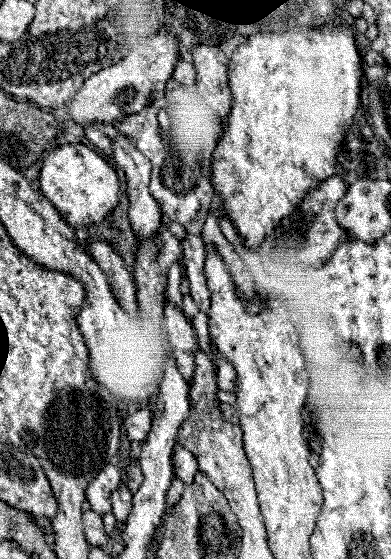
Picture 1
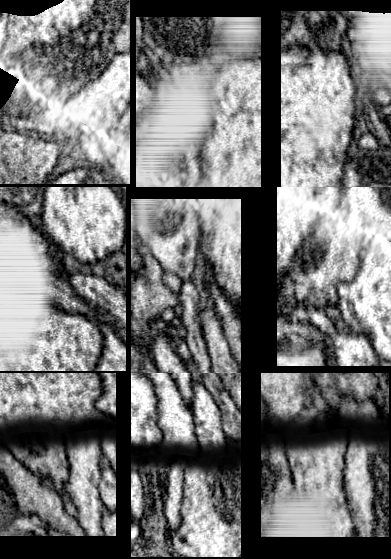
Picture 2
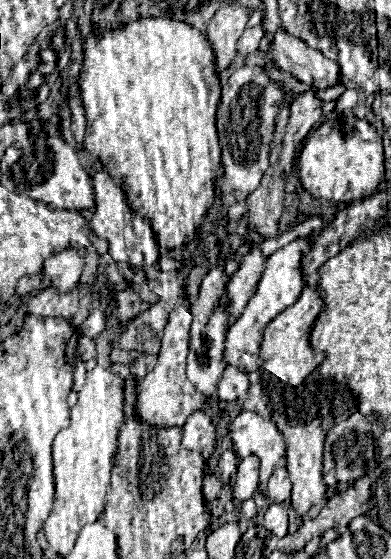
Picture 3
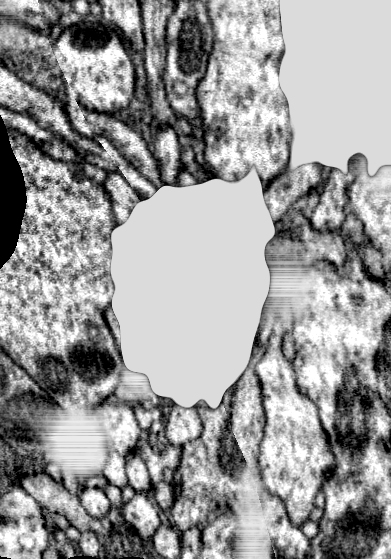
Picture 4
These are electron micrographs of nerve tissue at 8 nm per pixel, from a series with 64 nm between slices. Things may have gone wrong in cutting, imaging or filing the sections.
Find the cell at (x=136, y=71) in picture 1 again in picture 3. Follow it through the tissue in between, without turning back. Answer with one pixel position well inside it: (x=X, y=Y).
(x=288, y=53)

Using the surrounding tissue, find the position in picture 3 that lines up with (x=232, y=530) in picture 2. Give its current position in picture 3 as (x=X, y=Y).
(x=151, y=510)

